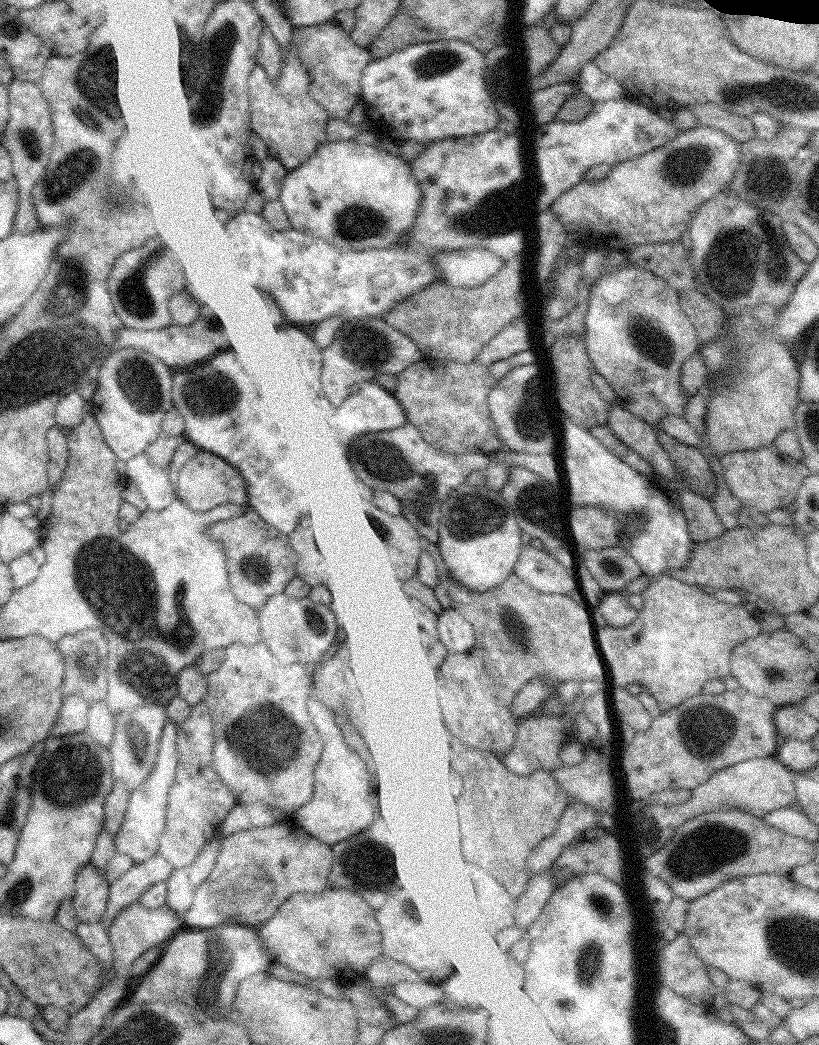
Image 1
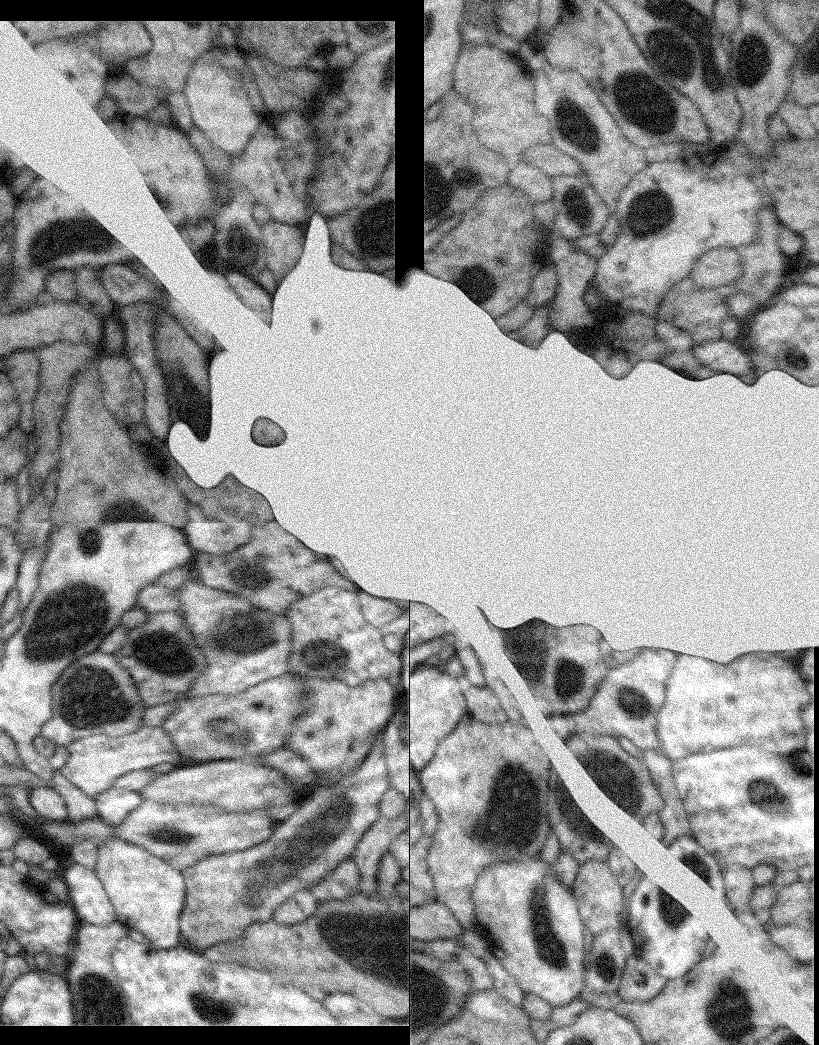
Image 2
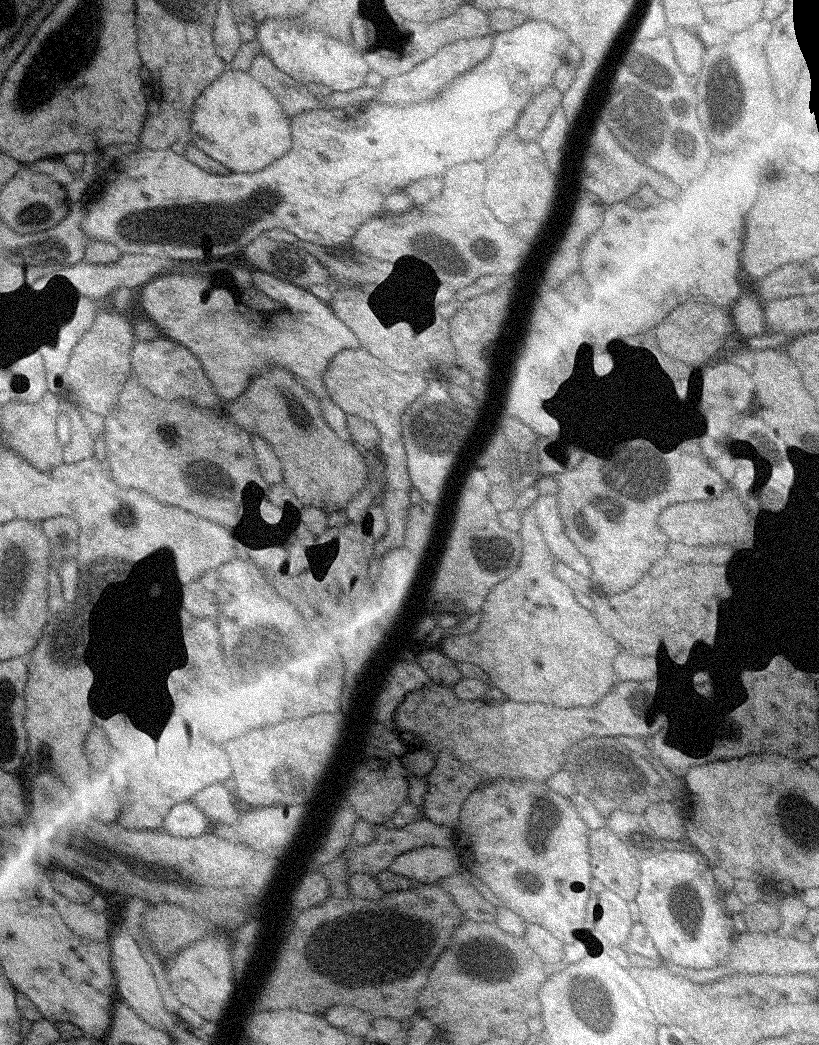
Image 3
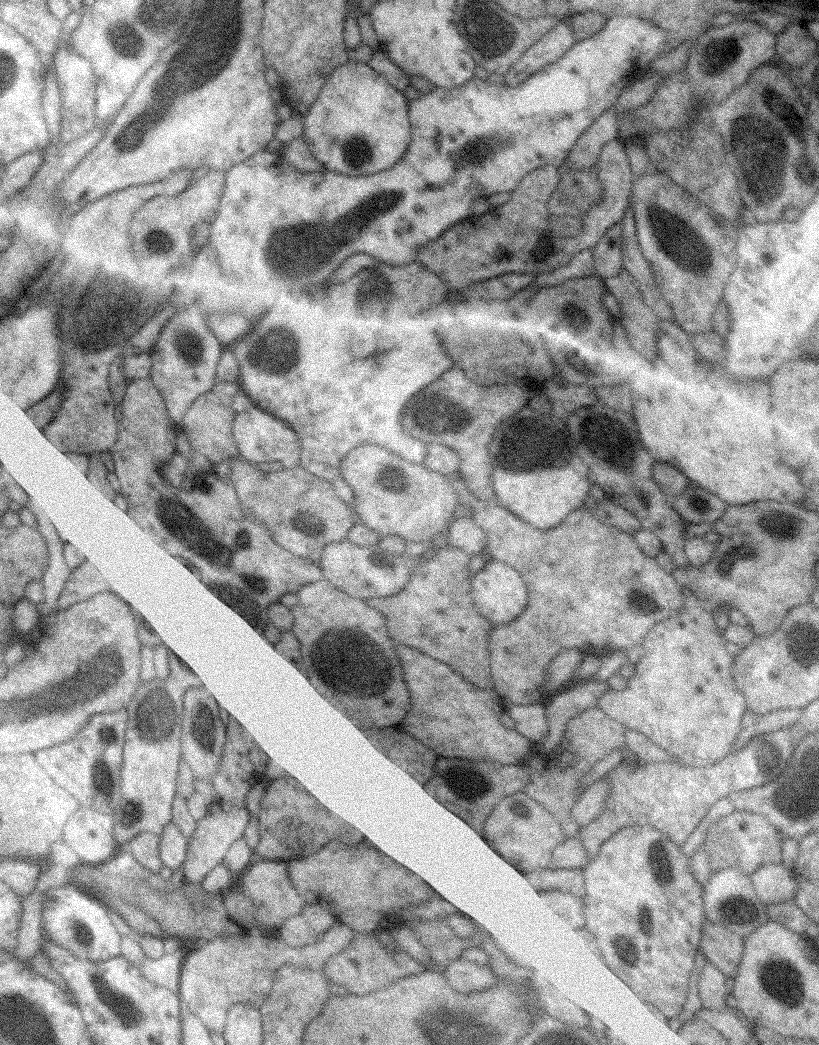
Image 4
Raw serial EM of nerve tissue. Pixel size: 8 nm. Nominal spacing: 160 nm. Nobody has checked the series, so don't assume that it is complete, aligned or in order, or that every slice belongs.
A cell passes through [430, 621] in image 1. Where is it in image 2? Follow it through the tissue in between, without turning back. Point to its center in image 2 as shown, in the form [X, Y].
[280, 569]

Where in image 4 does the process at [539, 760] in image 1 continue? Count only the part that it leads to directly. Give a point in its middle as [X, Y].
[565, 705]

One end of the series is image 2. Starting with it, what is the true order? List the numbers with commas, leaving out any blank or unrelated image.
2, 3, 4, 1

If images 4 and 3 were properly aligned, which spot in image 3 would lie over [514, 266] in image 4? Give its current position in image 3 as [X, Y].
[447, 271]

